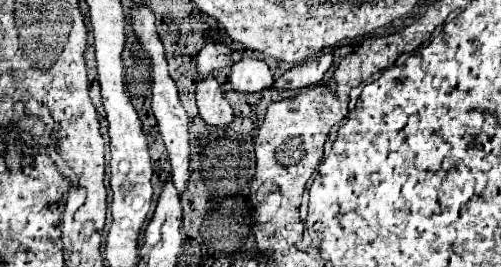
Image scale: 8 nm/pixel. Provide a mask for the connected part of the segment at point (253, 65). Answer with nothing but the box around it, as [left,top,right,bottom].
[230,55,274,93]

